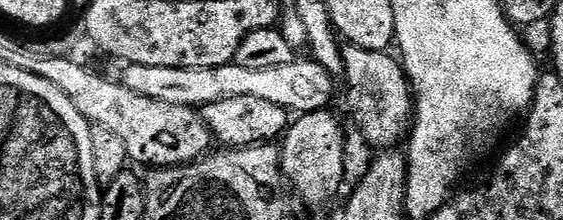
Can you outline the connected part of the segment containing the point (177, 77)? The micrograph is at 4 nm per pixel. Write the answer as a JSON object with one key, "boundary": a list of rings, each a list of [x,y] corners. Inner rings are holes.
{"boundary":[[[296,57],[288,65],[276,65],[273,69],[244,69],[244,65],[233,62],[228,65],[216,65],[208,69],[172,69],[160,65],[129,64],[126,72],[120,75],[120,81],[128,89],[140,93],[144,97],[152,97],[156,101],[168,101],[170,105],[184,105],[201,109],[212,105],[216,101],[228,101],[228,97],[261,97],[264,101],[272,101],[280,105],[285,111],[297,113],[299,116],[307,115],[313,111],[324,111],[331,106],[330,98],[334,95],[335,76],[328,69],[311,57]]]}

